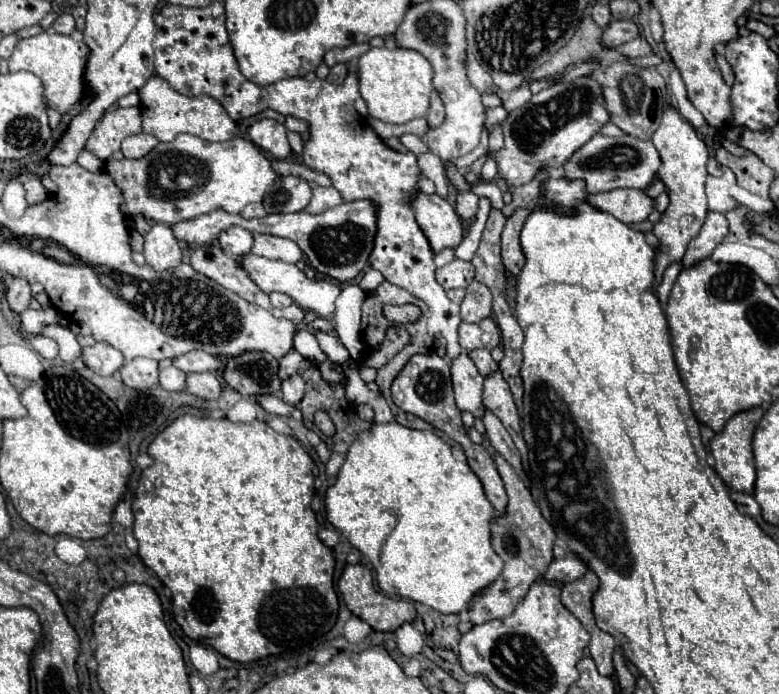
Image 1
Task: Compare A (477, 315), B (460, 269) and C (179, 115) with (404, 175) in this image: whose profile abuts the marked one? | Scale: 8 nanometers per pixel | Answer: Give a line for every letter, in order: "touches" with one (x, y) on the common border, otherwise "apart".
A: touches (459, 313)
B: touches (438, 282)
C: touches (198, 95)

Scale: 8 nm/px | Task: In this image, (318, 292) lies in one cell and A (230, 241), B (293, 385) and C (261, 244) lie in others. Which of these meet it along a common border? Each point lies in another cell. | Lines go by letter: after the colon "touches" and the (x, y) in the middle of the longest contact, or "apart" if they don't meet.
A: touches (243, 255)
B: apart
C: touches (272, 259)

